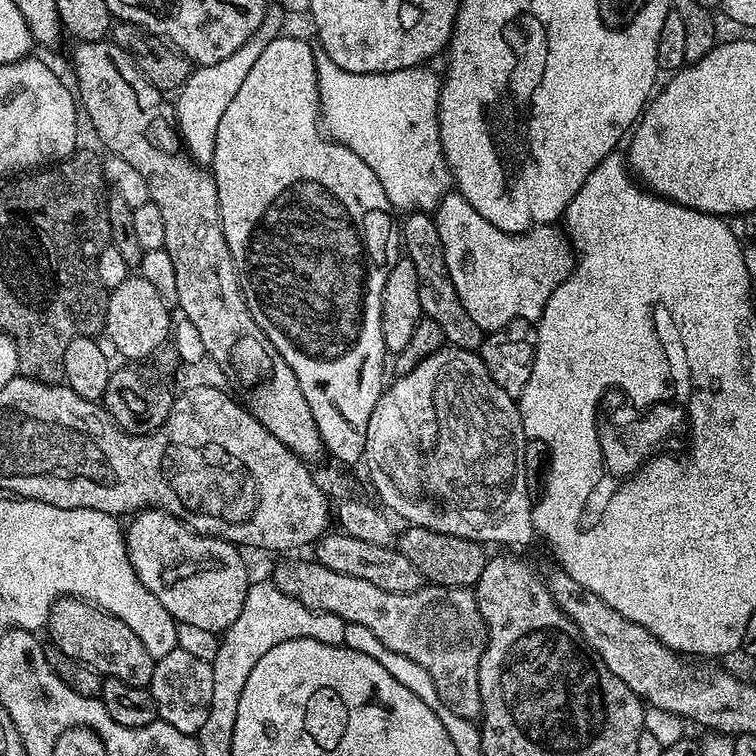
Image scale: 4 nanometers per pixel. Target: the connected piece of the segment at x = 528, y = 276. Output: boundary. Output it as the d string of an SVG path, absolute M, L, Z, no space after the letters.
M456 190L440 199L434 219L458 298L485 333L509 327L513 322L539 321L556 287L568 279L576 266L574 245L559 227L543 224L529 232L503 232L482 218Z

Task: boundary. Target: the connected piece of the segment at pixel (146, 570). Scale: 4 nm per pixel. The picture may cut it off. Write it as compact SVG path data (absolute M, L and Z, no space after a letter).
M162 508L143 509L129 520L132 521L126 524L128 556L145 586L156 595L162 606L166 606L166 610L180 624L199 626L202 630L210 630L217 634L224 633L232 625L234 618L242 614L250 587L248 568L240 557L241 549L231 544L229 540L195 532L183 520L179 520Z

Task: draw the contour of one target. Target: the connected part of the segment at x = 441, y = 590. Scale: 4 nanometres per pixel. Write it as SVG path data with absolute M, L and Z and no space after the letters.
M314 558L282 561L276 568L274 583L283 592L293 596L295 600L302 601L306 607L316 612L330 612L342 617L349 624L366 626L387 648L418 662L428 671L434 678L434 686L438 686L438 694L442 694L444 703L458 714L462 714L462 718L476 720L481 715L478 670L488 639L488 630L484 626L476 593L472 588L444 588L441 584L429 583L413 592L387 592L382 590L382 586L374 586L374 582L366 578L350 578L350 574L338 574L322 566Z

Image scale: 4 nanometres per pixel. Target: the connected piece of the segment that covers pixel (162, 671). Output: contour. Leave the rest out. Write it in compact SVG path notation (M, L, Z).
M177 647L156 660L150 691L154 694L154 702L158 702L161 720L188 736L196 736L206 722L206 714L210 714L210 702L214 698L214 670L209 661Z

